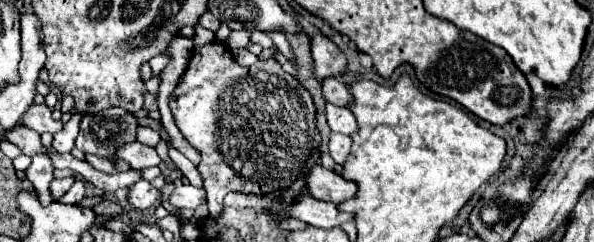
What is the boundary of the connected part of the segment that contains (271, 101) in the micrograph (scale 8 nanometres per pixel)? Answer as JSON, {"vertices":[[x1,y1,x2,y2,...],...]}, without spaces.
{"vertices":[[220,42,194,46,188,68,172,92,170,110,182,136,202,154,198,170,204,178,212,216,220,214,222,200,228,192,272,194,276,190,288,190,300,178,314,148,316,106,310,92,302,88,294,76,286,74,276,60,258,60,244,68]]}

